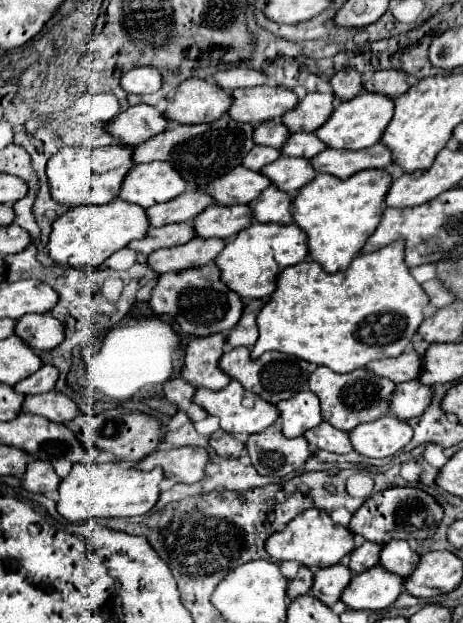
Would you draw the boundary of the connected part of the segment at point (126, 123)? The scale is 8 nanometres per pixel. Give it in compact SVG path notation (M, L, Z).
M135 105L127 111L119 113L111 123L107 123L107 131L121 139L127 147L137 147L147 139L167 131L171 121L165 113L157 111L151 105Z

